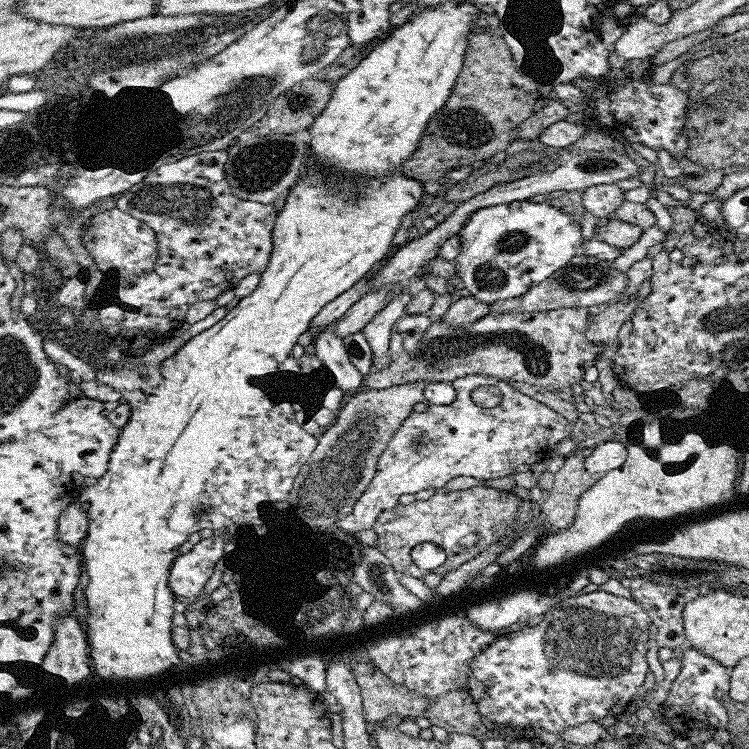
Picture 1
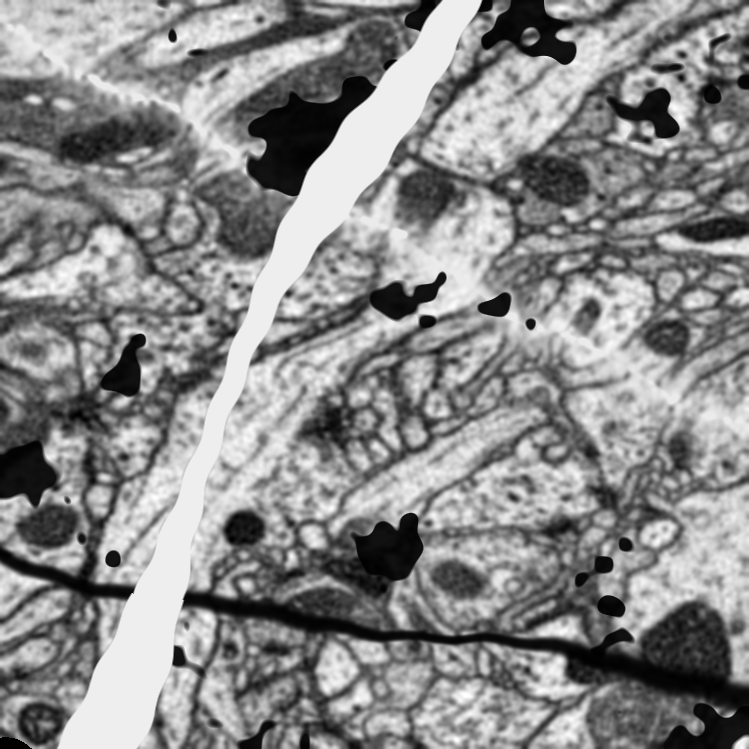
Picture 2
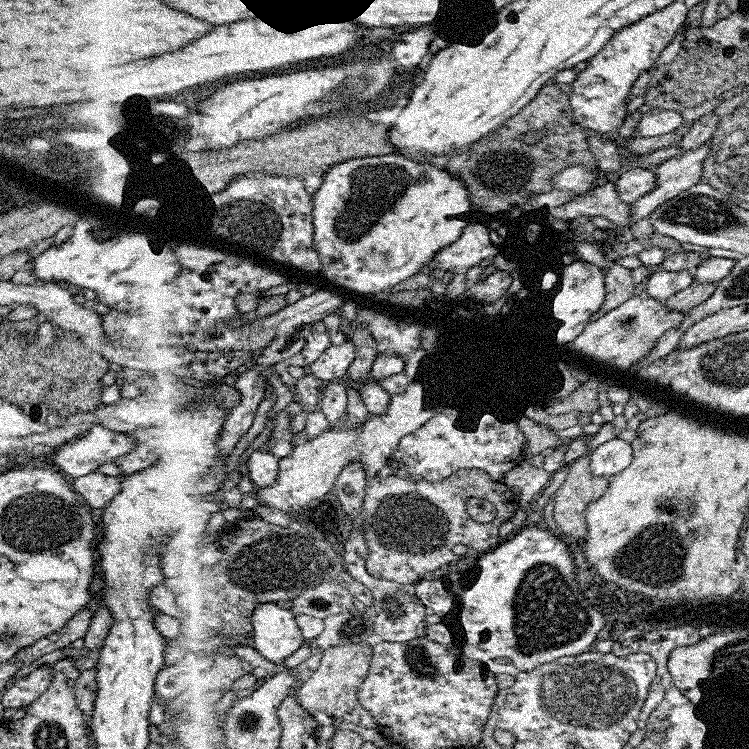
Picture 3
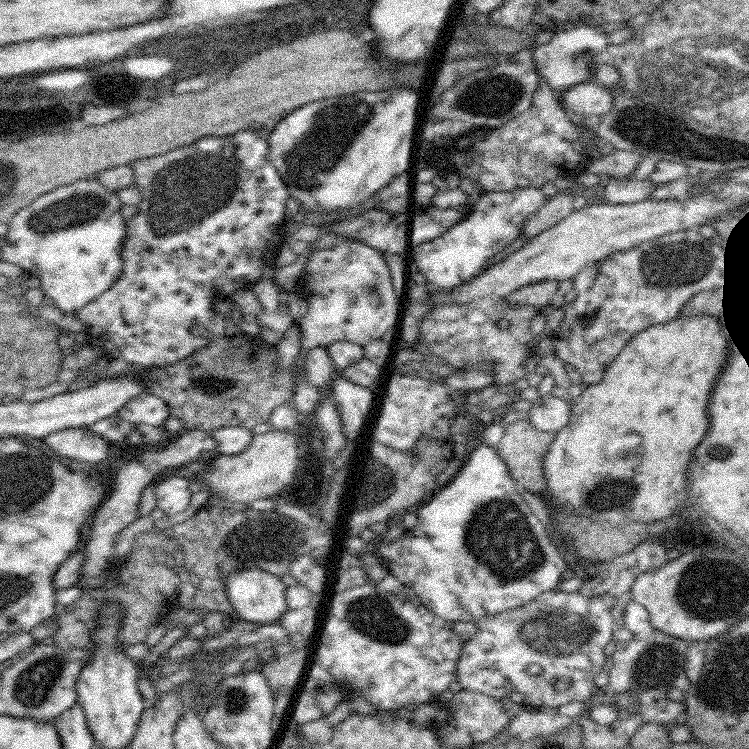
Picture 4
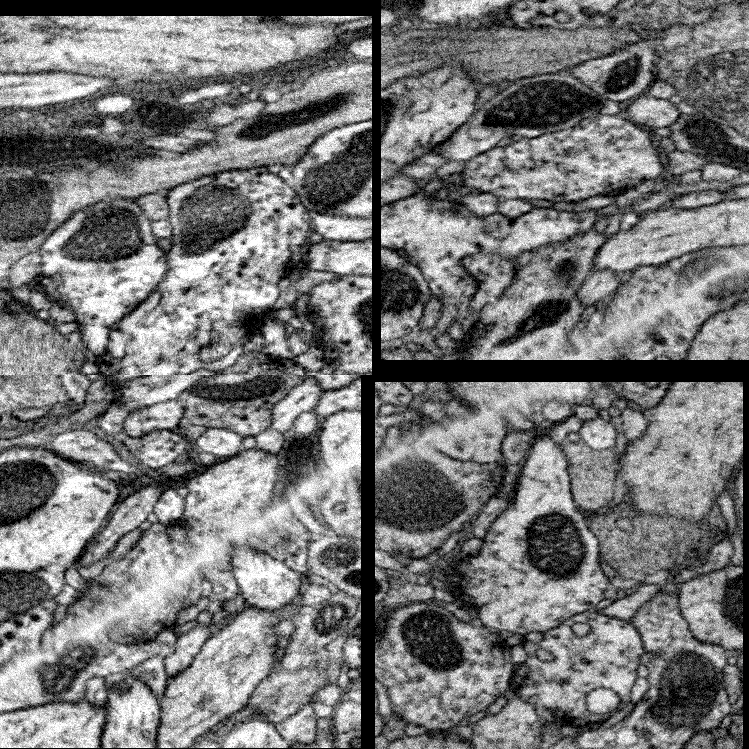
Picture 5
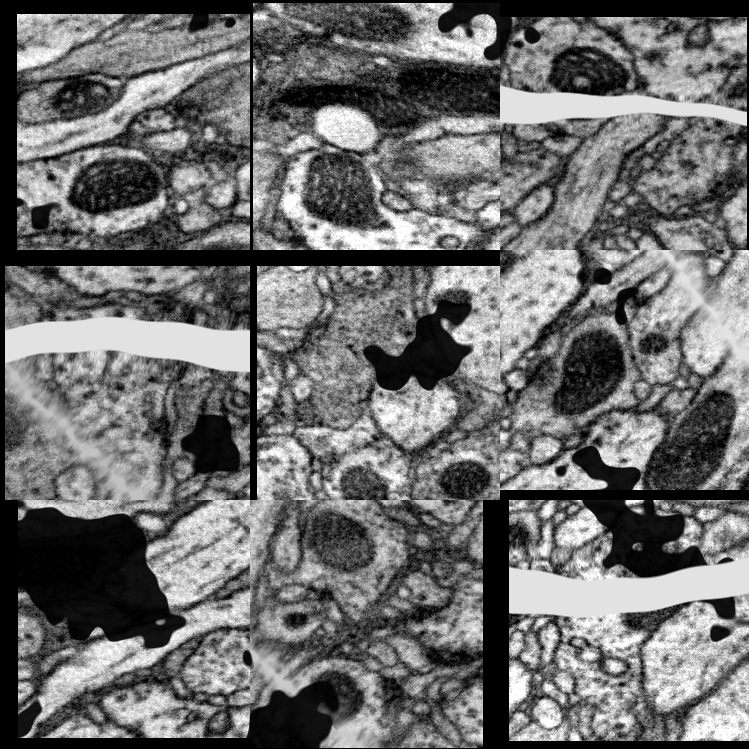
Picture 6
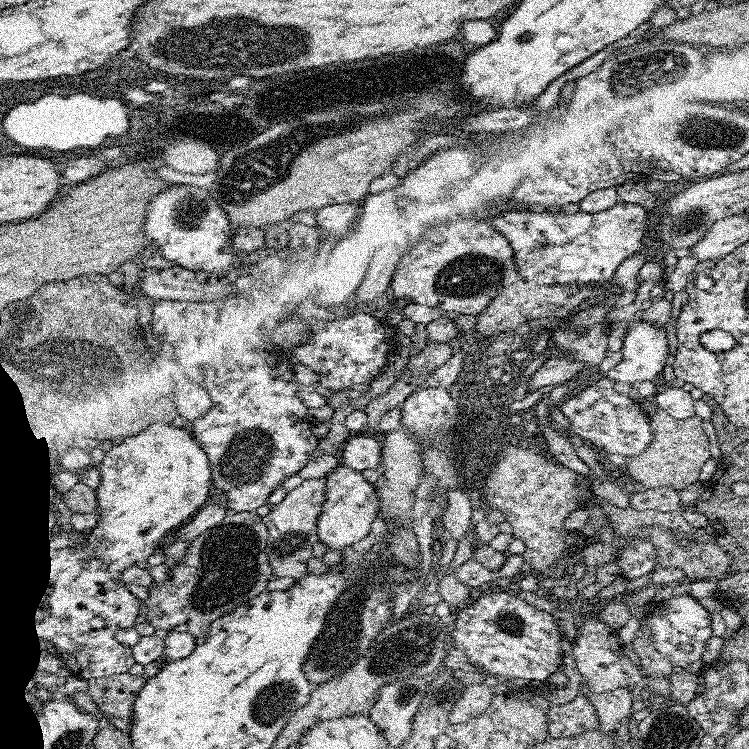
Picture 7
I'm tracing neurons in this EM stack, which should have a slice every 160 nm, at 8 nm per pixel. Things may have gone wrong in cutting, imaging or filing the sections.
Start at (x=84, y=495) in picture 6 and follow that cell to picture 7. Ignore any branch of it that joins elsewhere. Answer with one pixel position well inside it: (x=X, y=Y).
(x=191, y=401)

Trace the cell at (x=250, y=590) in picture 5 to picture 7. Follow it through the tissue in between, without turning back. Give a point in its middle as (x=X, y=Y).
(x=350, y=505)

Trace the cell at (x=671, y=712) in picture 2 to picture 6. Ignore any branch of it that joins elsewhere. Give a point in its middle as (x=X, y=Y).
(x=278, y=464)

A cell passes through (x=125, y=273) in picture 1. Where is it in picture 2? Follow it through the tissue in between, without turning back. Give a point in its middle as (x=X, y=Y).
(x=181, y=224)

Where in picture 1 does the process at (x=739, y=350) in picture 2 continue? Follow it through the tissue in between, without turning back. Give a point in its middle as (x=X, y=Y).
(x=604, y=330)

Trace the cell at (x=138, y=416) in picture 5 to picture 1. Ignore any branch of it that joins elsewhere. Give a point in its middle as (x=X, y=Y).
(x=22, y=435)

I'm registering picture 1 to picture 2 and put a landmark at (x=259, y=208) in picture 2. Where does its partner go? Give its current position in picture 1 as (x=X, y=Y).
(x=199, y=213)

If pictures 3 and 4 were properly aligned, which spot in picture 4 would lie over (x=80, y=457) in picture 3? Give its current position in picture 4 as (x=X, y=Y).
(x=46, y=422)

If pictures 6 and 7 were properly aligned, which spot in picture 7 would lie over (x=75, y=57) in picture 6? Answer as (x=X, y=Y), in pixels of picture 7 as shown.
(x=647, y=32)

